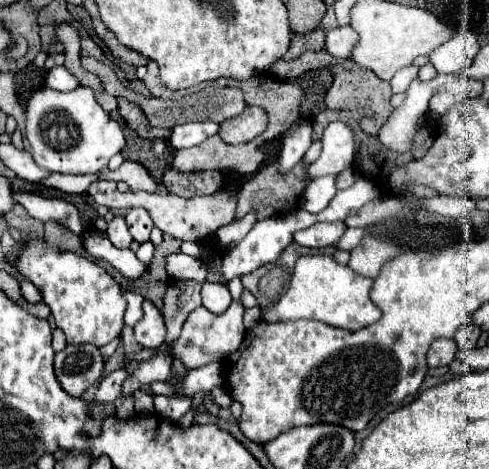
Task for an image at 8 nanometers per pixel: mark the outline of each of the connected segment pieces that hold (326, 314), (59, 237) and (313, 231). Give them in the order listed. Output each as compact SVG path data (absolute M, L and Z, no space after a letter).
M315 254L301 256L293 268L293 278L287 292L279 302L265 310L261 316L265 322L287 322L287 320L319 320L335 328L361 330L375 324L381 318L381 310L371 302L369 288L373 280L355 274L349 266L339 264L333 256Z
M45 222L45 242L51 244L51 246L57 246L59 250L87 256L79 236L73 234L71 230L67 230L67 228L59 228L55 222Z
M317 222L305 230L297 230L293 234L293 242L309 248L325 248L337 244L345 230L345 222Z

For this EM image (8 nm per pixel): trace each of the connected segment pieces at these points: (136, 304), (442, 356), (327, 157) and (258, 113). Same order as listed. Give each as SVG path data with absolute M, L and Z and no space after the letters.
M125 292L123 294L127 300L127 312L125 312L125 324L135 326L135 322L141 320L143 316L143 298L135 292Z
M437 338L429 352L427 352L427 364L431 368L435 366L447 366L457 356L457 344L453 338Z
M331 122L323 132L323 152L317 162L311 164L309 176L319 178L325 174L339 174L353 162L355 144L349 126L343 122Z
M247 106L243 114L221 122L219 128L219 136L227 142L227 144L241 144L241 142L249 142L255 136L259 136L261 132L265 132L269 122L269 116L263 108L259 106Z

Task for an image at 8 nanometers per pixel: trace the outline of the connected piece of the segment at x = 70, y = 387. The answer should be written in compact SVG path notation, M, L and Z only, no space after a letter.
M67 344L55 354L57 380L71 396L83 396L87 388L101 380L103 368L103 354L93 344Z

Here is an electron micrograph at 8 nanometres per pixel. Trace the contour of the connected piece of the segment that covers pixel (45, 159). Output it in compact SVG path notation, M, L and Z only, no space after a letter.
M91 88L57 92L37 90L27 102L27 140L39 168L59 174L95 174L125 146L121 126L99 106Z

